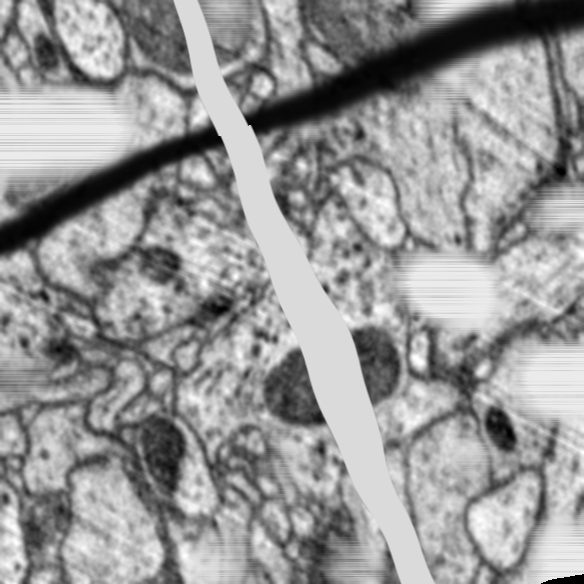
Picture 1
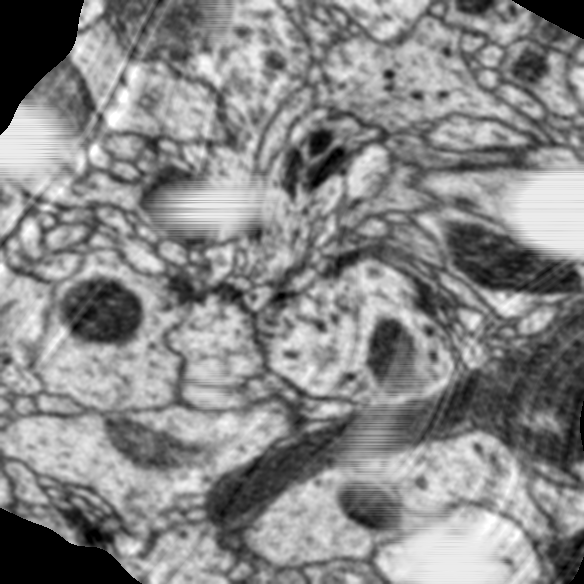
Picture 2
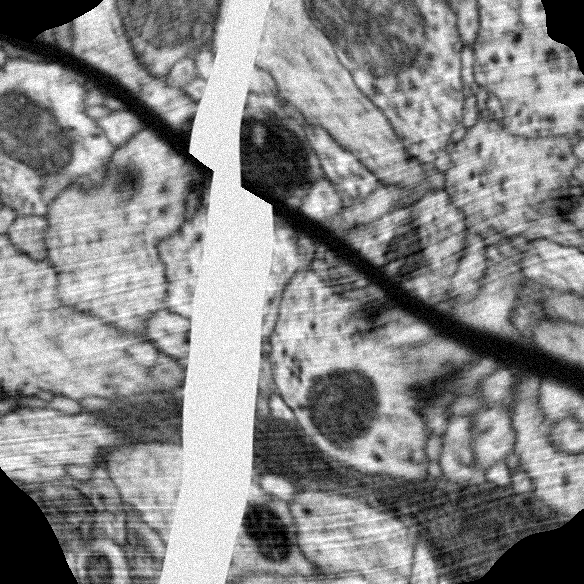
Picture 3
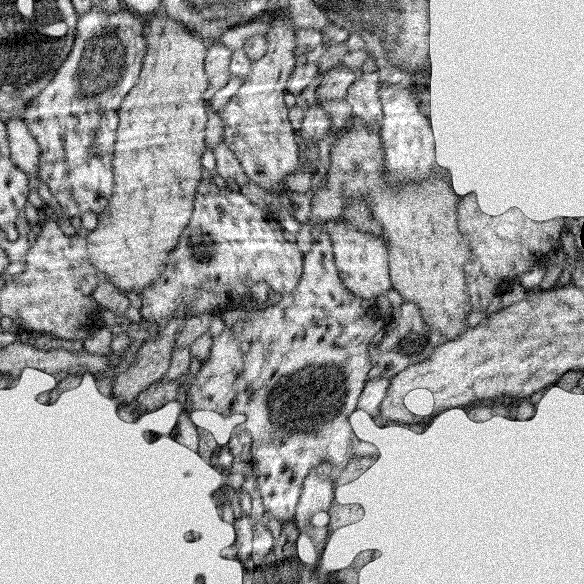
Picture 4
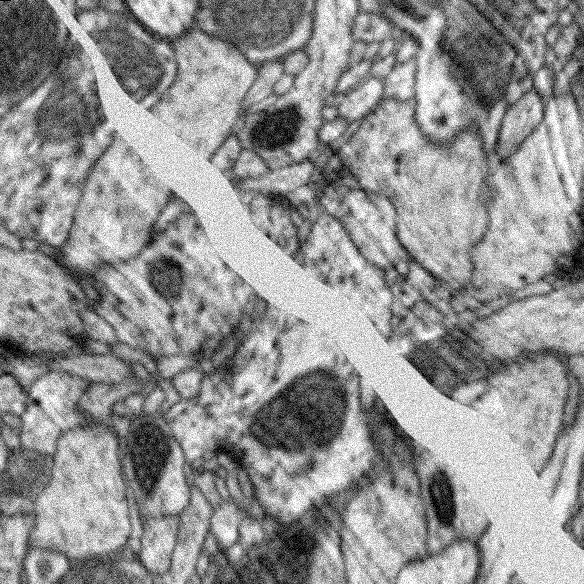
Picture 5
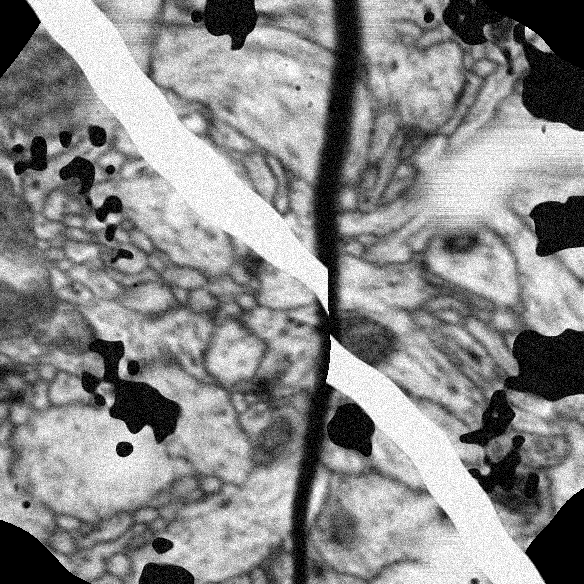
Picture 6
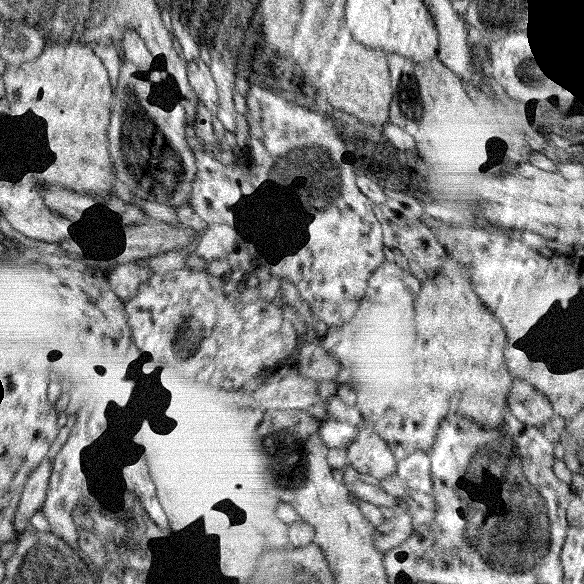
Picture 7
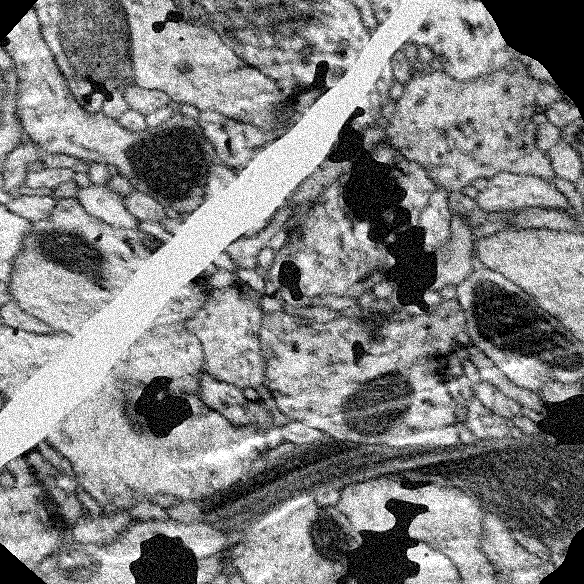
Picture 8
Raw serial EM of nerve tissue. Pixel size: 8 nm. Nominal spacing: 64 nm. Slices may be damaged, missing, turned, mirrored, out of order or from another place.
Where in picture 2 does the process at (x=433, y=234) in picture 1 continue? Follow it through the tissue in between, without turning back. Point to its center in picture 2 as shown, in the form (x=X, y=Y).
(x=102, y=348)

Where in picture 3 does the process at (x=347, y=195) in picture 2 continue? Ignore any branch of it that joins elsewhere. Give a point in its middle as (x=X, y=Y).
(x=474, y=263)

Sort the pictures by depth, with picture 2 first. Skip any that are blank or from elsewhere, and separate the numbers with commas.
2, 8, 3, 7, 5, 1, 4, 6

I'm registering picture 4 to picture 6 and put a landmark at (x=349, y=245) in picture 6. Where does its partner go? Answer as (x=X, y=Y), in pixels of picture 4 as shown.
(x=198, y=337)

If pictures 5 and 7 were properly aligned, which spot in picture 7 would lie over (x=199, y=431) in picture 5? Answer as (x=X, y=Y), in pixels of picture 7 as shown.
(x=223, y=189)

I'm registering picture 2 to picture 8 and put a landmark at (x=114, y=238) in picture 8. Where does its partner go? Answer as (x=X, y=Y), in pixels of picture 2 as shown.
(x=145, y=288)

